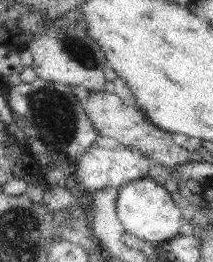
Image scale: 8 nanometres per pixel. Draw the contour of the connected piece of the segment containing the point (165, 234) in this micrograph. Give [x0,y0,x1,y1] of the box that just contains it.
[115,176,184,242]

